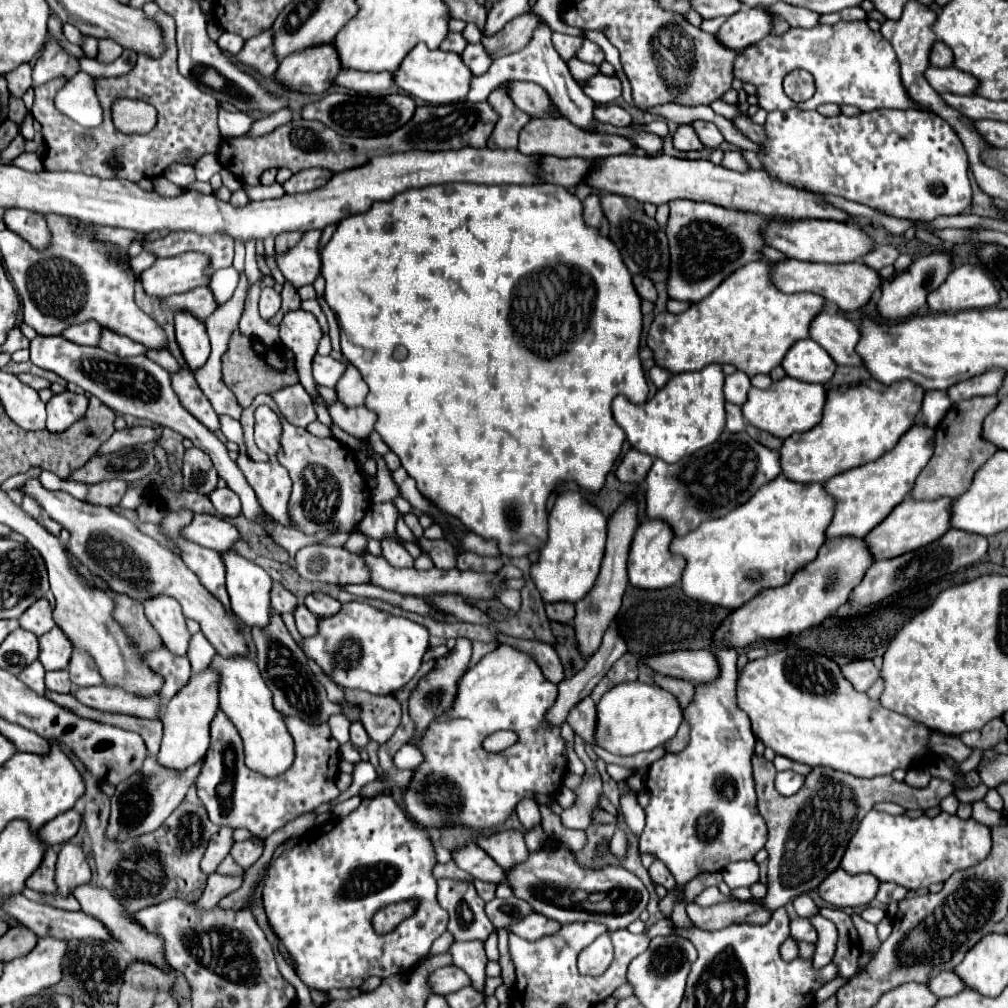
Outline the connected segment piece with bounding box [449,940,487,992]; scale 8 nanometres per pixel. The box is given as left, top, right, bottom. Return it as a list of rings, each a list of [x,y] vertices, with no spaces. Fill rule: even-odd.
[[[479,940],[455,942],[449,952],[453,956],[453,964],[463,968],[469,974],[473,988],[481,992],[481,984],[485,982],[485,964],[487,964],[485,944]]]

